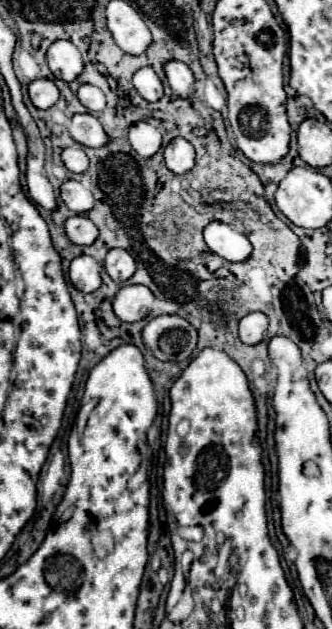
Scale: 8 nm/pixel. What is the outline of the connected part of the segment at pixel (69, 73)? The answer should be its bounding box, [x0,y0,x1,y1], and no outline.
[47,39,83,81]

